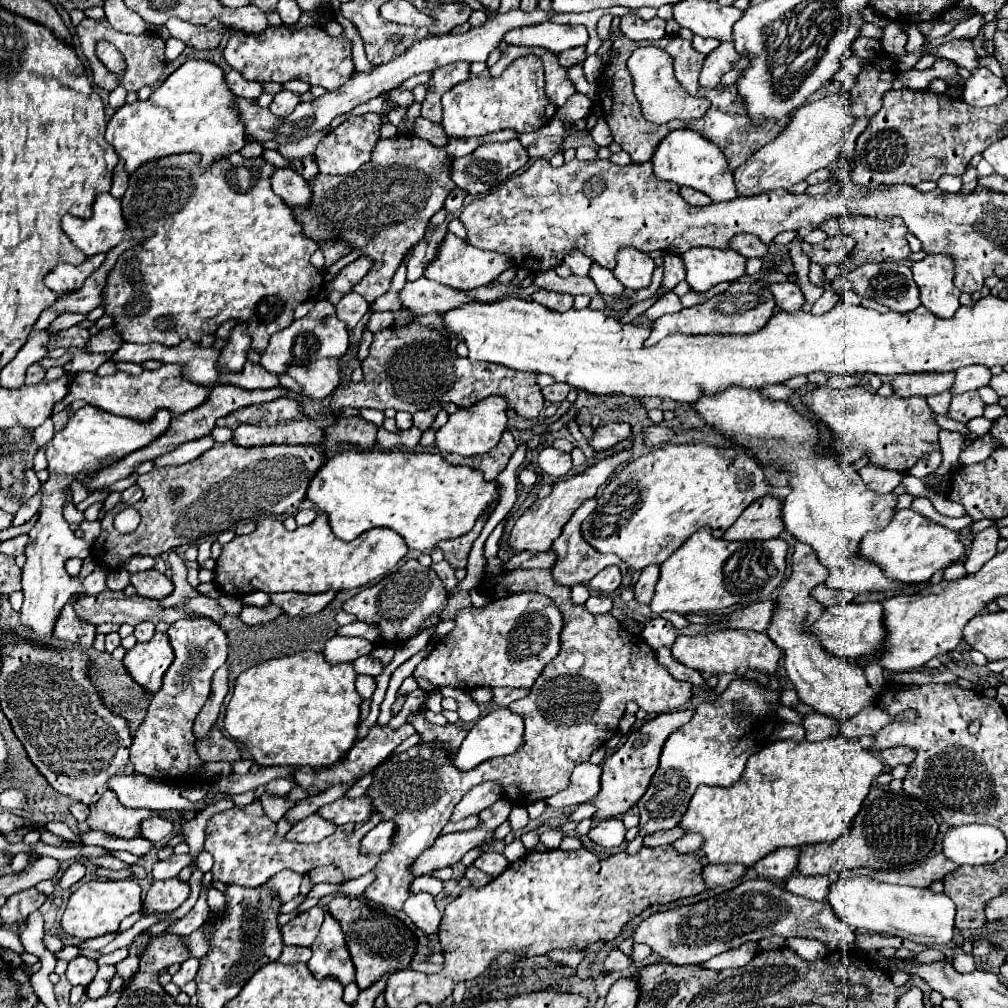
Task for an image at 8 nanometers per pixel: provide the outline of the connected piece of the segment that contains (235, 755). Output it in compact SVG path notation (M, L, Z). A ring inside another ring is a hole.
M212 725L210 733L204 739L196 741L196 751L200 759L204 761L230 761L232 763L240 759L238 745L232 739L224 737L216 725Z

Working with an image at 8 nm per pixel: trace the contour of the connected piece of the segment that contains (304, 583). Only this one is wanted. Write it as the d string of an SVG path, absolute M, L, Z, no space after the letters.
M322 513L316 517L312 525L298 527L296 531L286 531L282 521L276 517L268 517L256 523L256 529L248 535L234 537L230 543L222 547L222 555L216 561L214 569L214 581L226 595L242 597L252 591L264 591L264 593L280 593L280 591L296 591L296 593L324 593L324 591L344 591L354 589L372 583L380 575L388 573L398 565L398 561L408 553L408 547L396 531L388 529L372 529L354 539L352 543L344 543L332 535L332 529L328 525L328 517Z

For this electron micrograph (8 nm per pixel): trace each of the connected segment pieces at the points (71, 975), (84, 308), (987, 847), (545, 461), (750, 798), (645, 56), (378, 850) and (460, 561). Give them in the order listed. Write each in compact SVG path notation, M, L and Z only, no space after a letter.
M78 956L74 961L68 963L68 971L66 971L66 977L72 985L82 985L82 987L88 987L94 979L98 971L98 963L92 961L92 959L86 959L85 956Z
M124 241L120 245L116 245L114 249L110 249L106 253L106 261L102 263L100 271L94 271L84 287L80 291L74 291L72 295L64 295L64 297L58 297L58 301L54 303L52 309L60 311L60 313L90 313L92 309L96 309L102 301L102 293L104 293L104 287L106 287L106 279L108 279L108 273L112 271L112 267L116 265L118 257L126 251L126 249L132 249L140 245L138 241Z
M990 825L950 827L942 845L944 855L956 865L984 865L1006 855L1006 839L1002 831Z
M550 445L540 449L540 457L538 457L538 465L544 473L548 473L554 479L564 477L570 469L572 469L572 459L568 453L562 453Z
M842 733L820 743L810 743L806 739L800 743L792 739L774 741L748 759L742 779L732 787L700 785L690 801L684 821L680 821L680 827L704 837L702 853L708 863L742 863L752 867L756 861L780 847L802 847L808 843L838 839L860 811L862 799L868 795L874 777L882 771L884 763L874 753L864 749L856 737L848 739Z
M638 47L628 59L628 69L634 79L634 93L642 107L642 113L656 125L668 123L672 119L700 119L710 107L705 98L692 97L684 90L675 78L672 57L668 57L666 51L658 47Z
M380 821L372 831L368 831L362 839L362 851L368 855L382 855L390 849L392 839L396 833L394 821Z
M482 515L474 529L468 533L468 535L460 535L456 539L444 539L444 541L438 541L436 547L440 547L444 551L444 559L456 569L456 565L466 565L468 563L468 553L470 553L470 547L474 543L474 539L480 535L482 527L486 525L488 521L488 515Z

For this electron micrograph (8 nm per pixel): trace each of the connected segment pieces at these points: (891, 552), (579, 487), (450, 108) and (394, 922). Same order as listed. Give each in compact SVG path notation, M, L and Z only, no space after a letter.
M912 509L898 511L884 531L868 533L860 545L860 555L872 559L874 563L880 563L880 567L884 567L884 573L892 581L908 585L928 581L936 571L942 571L948 565L964 559L964 551L966 549L956 531L936 525L928 517L922 517Z
M624 449L612 457L606 457L598 463L594 463L592 467L588 467L586 471L578 473L578 475L572 475L564 481L556 481L552 485L552 493L544 499L536 499L522 515L520 519L516 521L514 529L512 529L512 535L510 535L510 547L516 549L516 551L548 551L552 547L552 543L560 537L564 525L570 521L570 517L574 515L574 511L586 501L586 499L592 499L598 491L600 485L606 483L608 475L622 463L630 461L632 459L632 449Z
M536 55L518 57L496 79L470 77L464 83L458 83L452 91L444 95L442 105L444 105L442 127L448 137L480 137L502 129L530 133L546 125L546 105L548 105L548 121L556 113L556 107L548 101L544 93L542 61Z
M336 895L328 903L326 909L340 923L340 927L344 931L346 947L348 947L352 963L356 967L358 989L370 987L374 981L378 981L384 973L388 973L392 969L406 969L410 965L410 959L416 949L416 939L404 927L404 923L400 923L398 917L390 917L390 913L386 913L386 911L374 909L366 901L348 899L342 895Z

